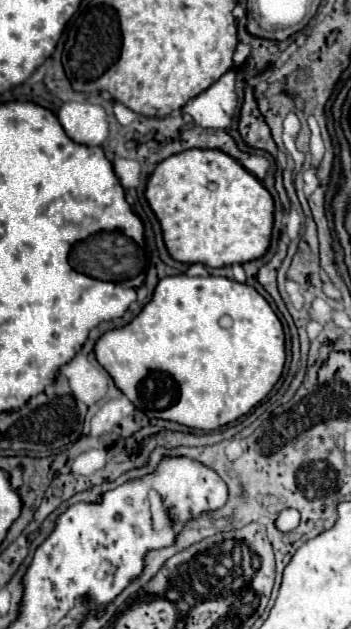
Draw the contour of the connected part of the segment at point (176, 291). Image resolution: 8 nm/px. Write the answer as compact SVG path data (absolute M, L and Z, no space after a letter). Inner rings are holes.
M185 274L159 280L151 302L137 318L97 340L95 356L137 410L149 418L171 420L195 430L215 430L247 414L277 384L287 358L283 326L253 286L221 276L193 278Z

